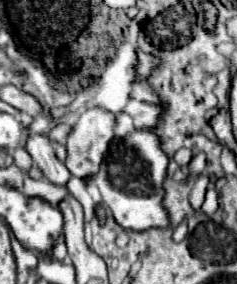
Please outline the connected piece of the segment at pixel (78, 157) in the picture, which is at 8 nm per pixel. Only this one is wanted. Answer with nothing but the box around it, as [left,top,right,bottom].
[66,108,118,178]

